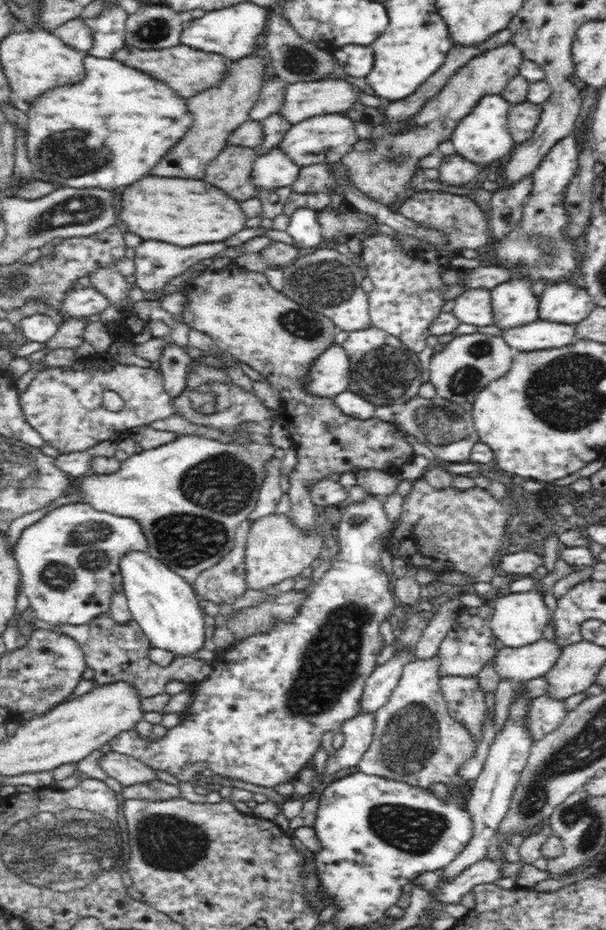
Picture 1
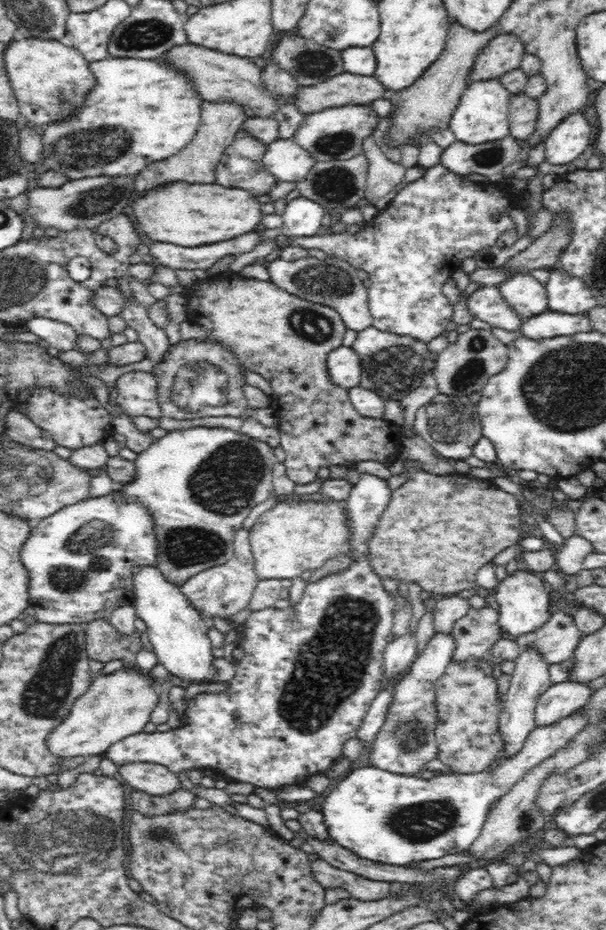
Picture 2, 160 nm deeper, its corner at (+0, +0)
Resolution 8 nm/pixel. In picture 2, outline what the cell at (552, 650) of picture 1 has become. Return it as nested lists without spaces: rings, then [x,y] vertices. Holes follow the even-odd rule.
[[[563,610],[552,612],[550,620],[538,630],[518,639],[519,646],[535,646],[548,665],[573,658],[579,640],[584,636],[575,620]]]

